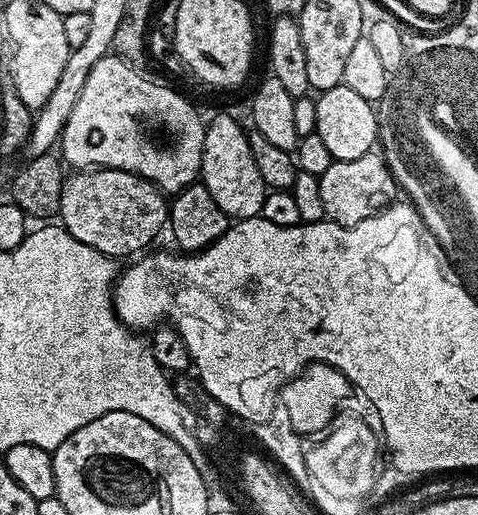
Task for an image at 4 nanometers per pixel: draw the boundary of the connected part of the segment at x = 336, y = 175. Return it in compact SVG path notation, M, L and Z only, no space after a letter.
M378 152L365 154L357 160L333 162L328 172L317 177L325 217L338 226L355 226L360 224L360 220L368 220L372 215L379 214L395 201L394 193L399 186L389 163Z

